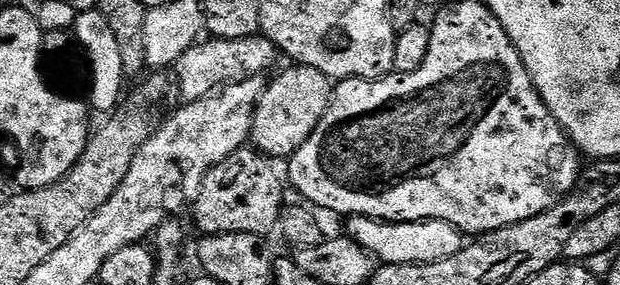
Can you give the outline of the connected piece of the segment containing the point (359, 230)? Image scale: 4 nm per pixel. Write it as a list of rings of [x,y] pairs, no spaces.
[[[348,218],[347,237],[357,242],[363,250],[367,250],[373,259],[381,263],[393,262],[433,262],[446,260],[454,256],[454,252],[464,249],[465,235],[456,226],[446,224],[442,220],[433,222],[380,222],[377,218]]]

